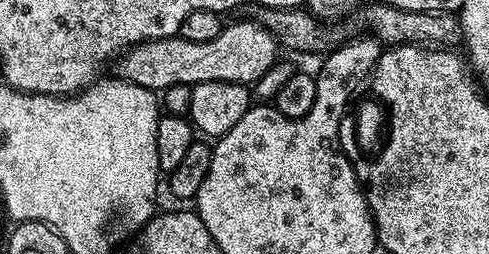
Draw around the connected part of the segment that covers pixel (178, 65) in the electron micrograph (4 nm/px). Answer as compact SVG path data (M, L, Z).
M254 21L246 22L228 22L223 31L213 37L213 41L185 41L172 37L138 43L122 52L118 60L118 78L156 93L168 91L173 85L192 88L196 83L205 81L233 81L252 85L277 62L278 55L275 54L281 51L281 47L272 31Z

